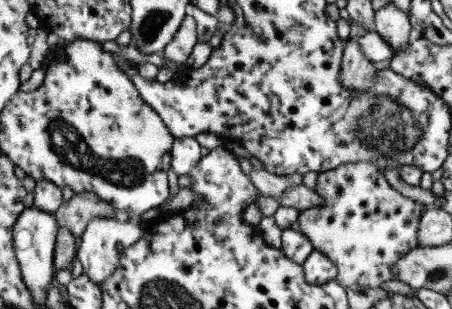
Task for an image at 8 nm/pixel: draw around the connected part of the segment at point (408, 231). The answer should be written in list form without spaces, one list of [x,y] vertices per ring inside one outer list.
[[[359,161],[341,164],[331,170],[318,173],[316,192],[323,199],[323,206],[301,210],[296,227],[311,241],[313,249],[321,251],[335,263],[337,281],[343,288],[361,287],[361,289],[381,288],[383,283],[395,279],[395,263],[399,257],[407,255],[407,251],[419,247],[417,229],[425,204],[417,202],[395,190],[375,164],[369,161]]]

